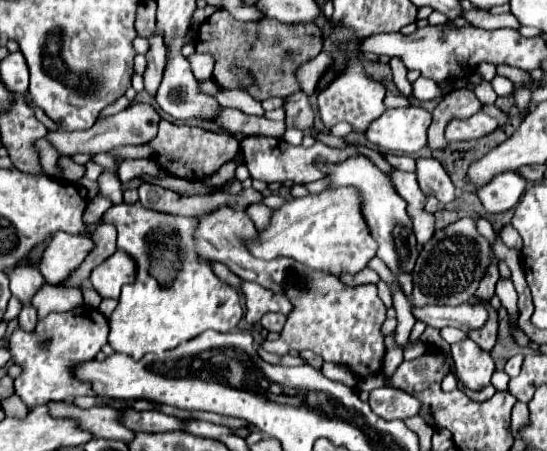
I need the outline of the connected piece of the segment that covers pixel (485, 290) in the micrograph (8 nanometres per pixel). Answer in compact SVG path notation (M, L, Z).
M492 256L490 270L488 270L486 276L482 278L482 282L480 282L478 290L476 290L476 298L482 300L482 302L490 302L492 296L494 296L494 286L496 286L496 282L498 282L498 278L500 278L500 274L498 274L498 262L496 262L496 258Z

